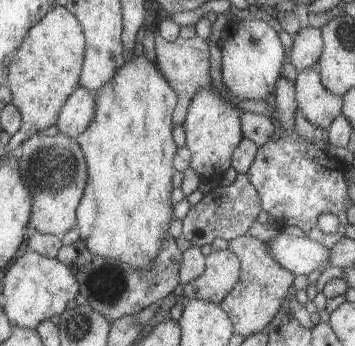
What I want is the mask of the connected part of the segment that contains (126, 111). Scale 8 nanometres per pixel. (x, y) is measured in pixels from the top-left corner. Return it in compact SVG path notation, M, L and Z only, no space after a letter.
M132 54L132 56L126 57L125 64L120 71L114 75L114 78L110 81L110 84L106 84L104 88L100 90L98 98L95 98L96 102L96 116L92 119L92 124L88 128L79 134L74 139L82 149L85 149L86 160L89 162L89 186L86 187L85 198L82 199L80 206L77 208L77 224L82 244L89 248L90 252L94 253L94 256L101 256L104 260L122 261L122 264L129 264L130 268L150 268L150 264L157 259L157 256L161 254L161 247L166 238L166 230L170 226L170 220L172 220L172 202L170 202L170 192L172 192L172 174L174 174L174 168L172 168L172 160L176 156L176 144L174 141L176 138L173 136L173 131L176 130L176 123L173 120L173 112L177 108L177 91L166 80L165 76L162 76L161 69L157 67L155 61L148 60L146 55L138 56L138 54Z

